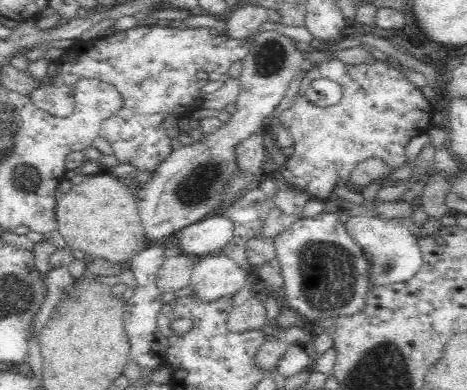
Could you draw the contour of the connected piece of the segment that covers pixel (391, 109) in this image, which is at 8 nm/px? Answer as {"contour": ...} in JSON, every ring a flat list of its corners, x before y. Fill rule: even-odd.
{"contour":[[337,58,322,61,304,73,300,88,299,98,279,115,280,123,293,137,294,152,278,170,286,186,324,202,334,198,333,188,347,184,357,164,366,158,379,158,393,170,405,166,410,162,405,155,407,143,427,132,437,120,420,88,380,59,374,64,355,65],[319,78,339,83,343,96,338,104,323,109,302,99,310,82]]}

